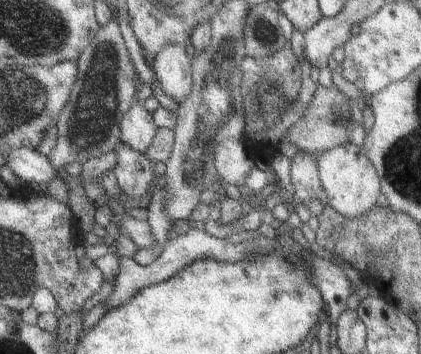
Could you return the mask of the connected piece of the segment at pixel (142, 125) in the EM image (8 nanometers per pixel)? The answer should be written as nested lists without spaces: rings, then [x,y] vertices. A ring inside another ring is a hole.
[[[136,98],[120,122],[121,141],[139,154],[145,154],[157,132],[151,112]]]

